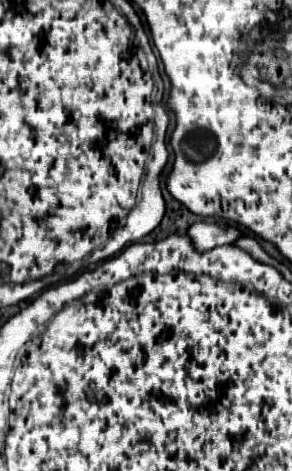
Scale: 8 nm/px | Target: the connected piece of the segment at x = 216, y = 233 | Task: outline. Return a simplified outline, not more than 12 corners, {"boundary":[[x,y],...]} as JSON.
{"boundary":[[194,223],[188,237],[196,251],[234,243],[240,231],[230,225]]}

